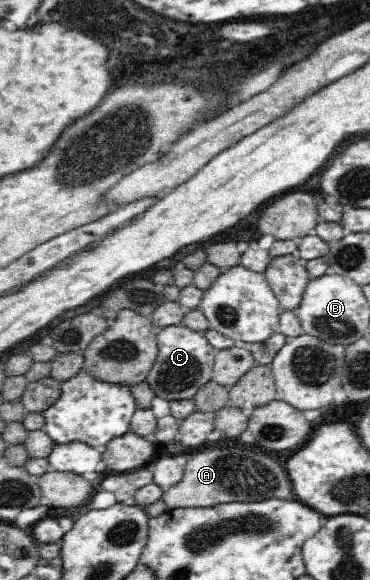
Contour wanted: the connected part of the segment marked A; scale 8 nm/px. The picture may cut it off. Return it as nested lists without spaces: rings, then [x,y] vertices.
[[[297,446],[283,451],[268,450],[270,457],[249,449],[227,449],[227,447],[195,452],[183,467],[185,473],[181,481],[169,489],[164,489],[161,500],[169,509],[174,510],[186,507],[211,507],[218,503],[241,501],[251,503],[271,497],[293,499],[289,475],[283,471],[283,468],[287,467],[286,462],[300,449],[301,447]]]

